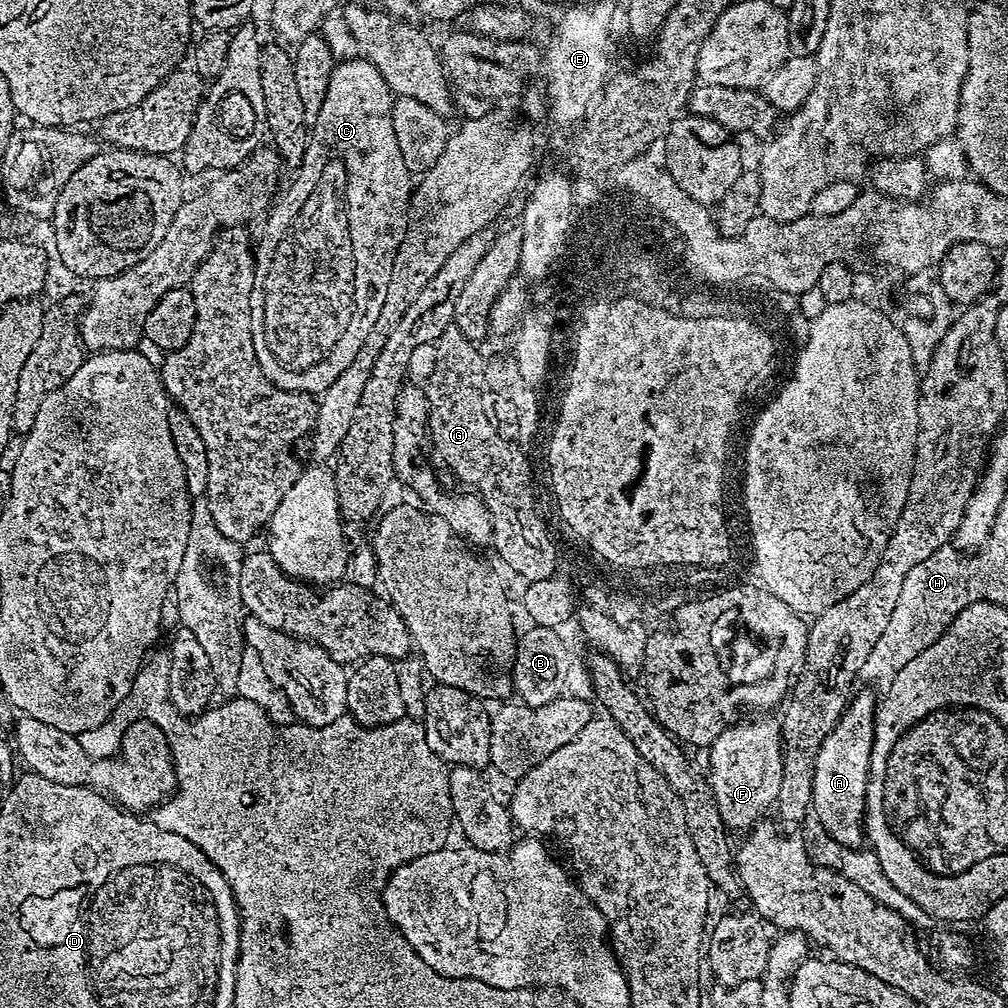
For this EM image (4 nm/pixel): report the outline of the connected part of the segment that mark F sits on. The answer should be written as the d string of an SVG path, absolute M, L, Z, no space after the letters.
M775 719L748 720L745 724L740 723L733 723L731 727L722 730L706 752L708 755L708 768L706 767L708 785L714 790L718 810L722 813L722 822L733 833L740 831L743 833L746 826L755 824L764 813L767 813L764 811L768 807L771 809L775 805L782 779L782 750L777 721Z

